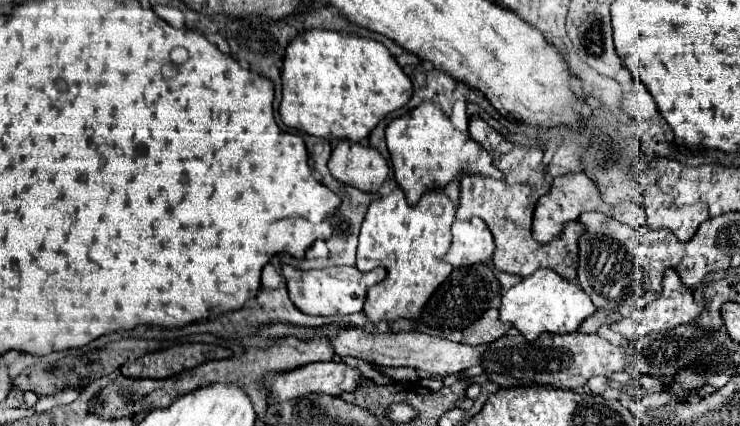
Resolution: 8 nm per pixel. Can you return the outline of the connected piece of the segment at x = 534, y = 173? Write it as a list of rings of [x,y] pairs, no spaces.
[[[473,115],[469,119],[469,135],[483,145],[485,151],[493,157],[493,165],[503,173],[501,179],[493,179],[487,175],[461,175],[461,199],[457,209],[457,219],[471,219],[473,215],[481,217],[493,237],[495,237],[495,253],[493,263],[499,271],[515,273],[521,277],[531,275],[539,267],[549,267],[557,271],[565,279],[575,279],[577,275],[577,239],[583,233],[583,225],[579,221],[569,221],[563,225],[561,235],[551,239],[549,243],[537,243],[531,237],[531,221],[537,199],[551,187],[545,167],[543,167],[543,151],[539,147],[525,147],[507,141],[499,131],[487,125],[485,119]]]

